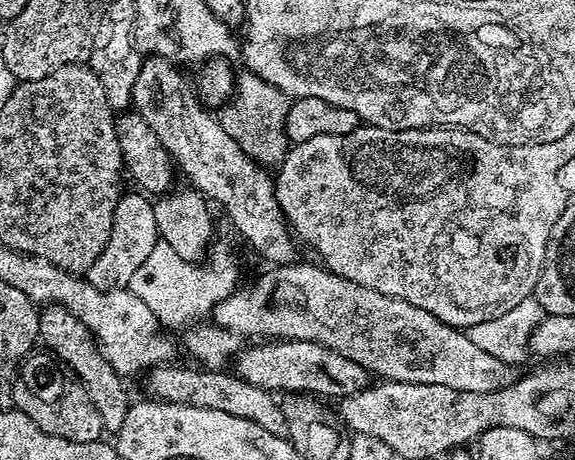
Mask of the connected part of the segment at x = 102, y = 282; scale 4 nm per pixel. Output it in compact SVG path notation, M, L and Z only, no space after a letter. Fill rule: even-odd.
M120 194L119 204L113 213L113 229L101 257L85 273L87 282L102 291L121 291L127 289L133 273L145 263L149 253L160 239L155 220L155 203L146 194Z

